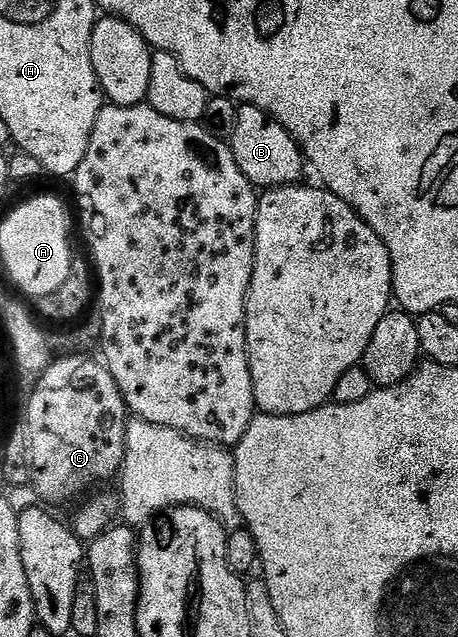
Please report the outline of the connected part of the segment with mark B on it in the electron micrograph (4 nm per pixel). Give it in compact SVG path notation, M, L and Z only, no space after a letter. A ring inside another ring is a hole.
M243 104L235 114L235 129L229 136L230 152L236 166L258 190L284 188L288 184L299 183L303 178L304 153L280 122L276 122L264 110L251 104Z

